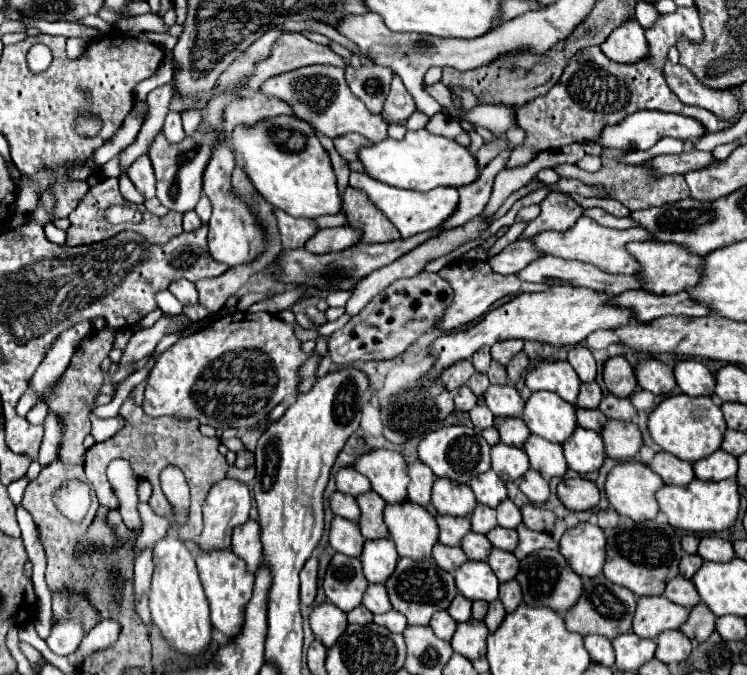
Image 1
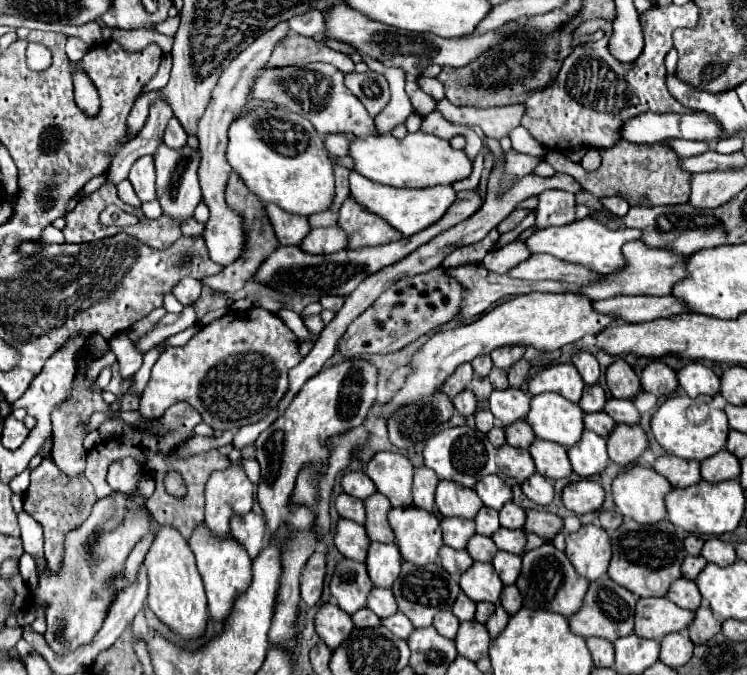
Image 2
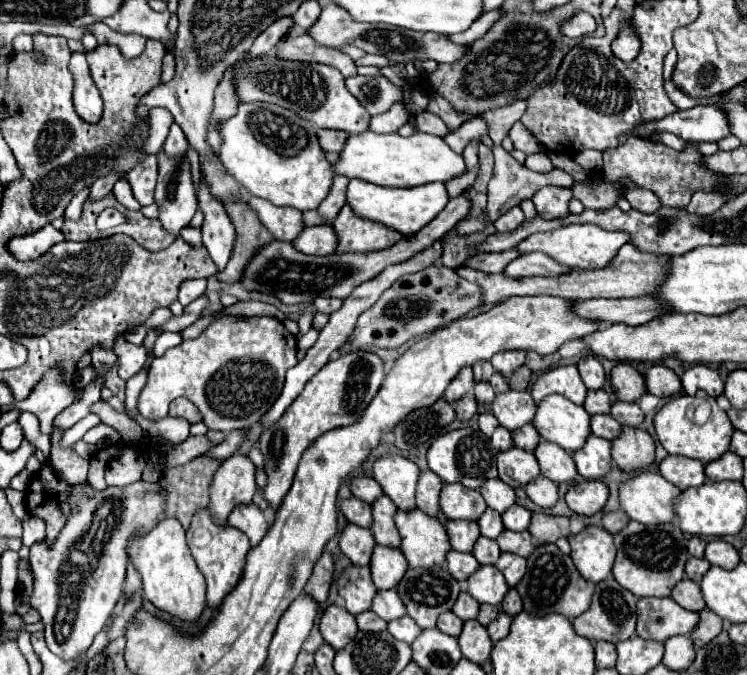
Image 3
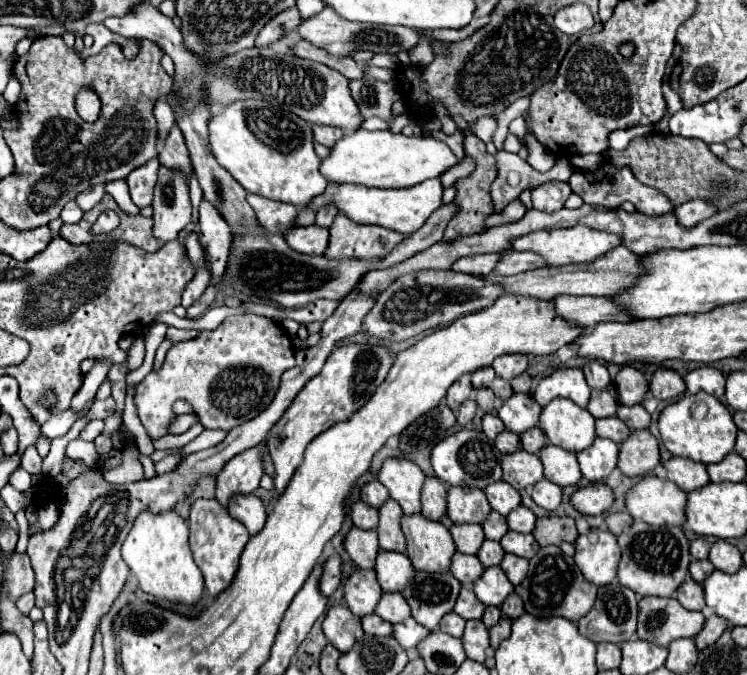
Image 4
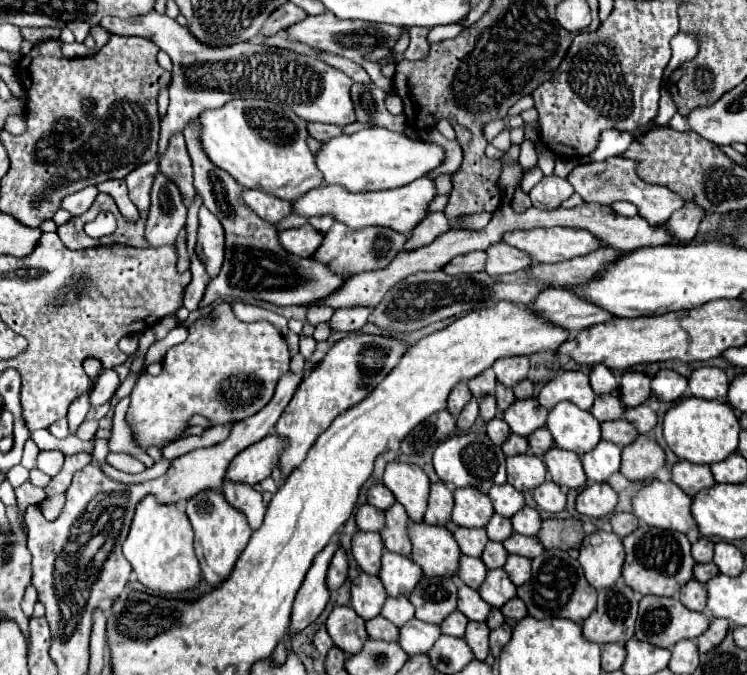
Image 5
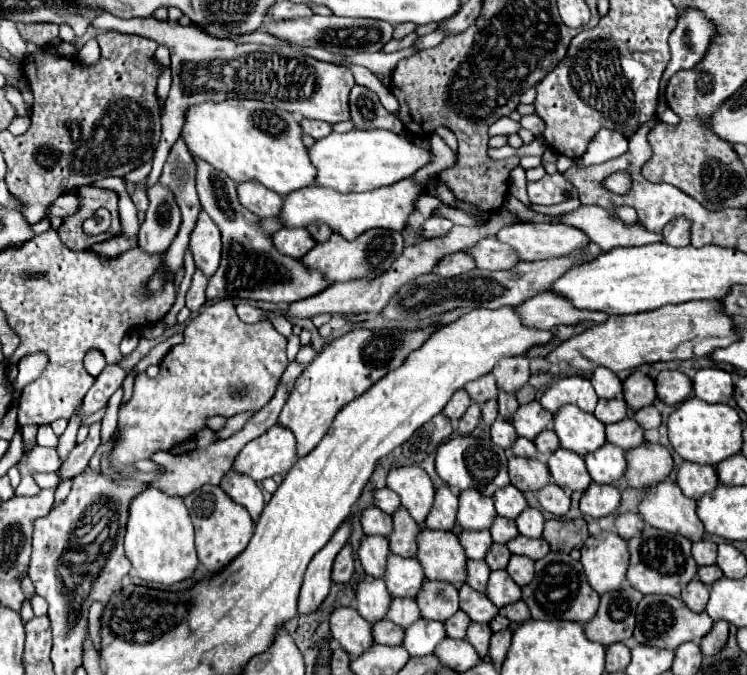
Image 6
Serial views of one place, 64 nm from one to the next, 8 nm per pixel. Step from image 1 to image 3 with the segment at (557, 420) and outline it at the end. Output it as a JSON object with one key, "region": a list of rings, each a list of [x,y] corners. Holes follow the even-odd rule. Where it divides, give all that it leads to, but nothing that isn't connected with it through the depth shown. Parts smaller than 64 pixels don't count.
{"region":[[[552,394],[536,404],[532,426],[544,440],[574,452],[588,438],[590,416],[584,406],[572,404],[560,394]]]}

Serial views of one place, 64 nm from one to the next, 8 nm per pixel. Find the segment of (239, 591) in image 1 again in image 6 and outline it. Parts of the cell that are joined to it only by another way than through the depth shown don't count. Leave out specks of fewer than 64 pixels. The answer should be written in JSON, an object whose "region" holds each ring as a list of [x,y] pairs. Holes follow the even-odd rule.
{"region":[[[202,486],[200,490],[192,492],[184,498],[186,508],[190,512],[190,518],[196,528],[196,552],[198,560],[204,564],[210,576],[224,570],[224,566],[230,564],[232,558],[236,558],[250,542],[254,532],[254,522],[248,516],[246,508],[240,508],[240,504],[228,500],[228,494],[220,486]]]}

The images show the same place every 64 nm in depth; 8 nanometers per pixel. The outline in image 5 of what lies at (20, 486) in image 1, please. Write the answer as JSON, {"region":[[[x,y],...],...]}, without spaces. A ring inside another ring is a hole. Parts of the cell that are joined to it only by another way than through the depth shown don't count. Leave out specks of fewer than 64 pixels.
{"region":[[[14,466],[12,470],[8,470],[8,482],[14,486],[14,488],[18,488],[18,486],[22,486],[24,482],[28,480],[28,470],[24,468],[24,466]]]}

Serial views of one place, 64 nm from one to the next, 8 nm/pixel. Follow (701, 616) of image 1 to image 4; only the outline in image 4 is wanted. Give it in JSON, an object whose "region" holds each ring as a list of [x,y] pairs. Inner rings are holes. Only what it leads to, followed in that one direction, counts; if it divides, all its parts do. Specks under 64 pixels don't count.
{"region":[[[716,614],[708,616],[706,622],[704,622],[702,632],[698,632],[698,636],[694,636],[696,648],[698,648],[698,650],[704,650],[706,646],[714,644],[714,642],[722,636],[722,632],[726,630],[726,624],[728,624],[728,622],[726,622],[724,618],[720,618],[720,616],[716,616]]]}

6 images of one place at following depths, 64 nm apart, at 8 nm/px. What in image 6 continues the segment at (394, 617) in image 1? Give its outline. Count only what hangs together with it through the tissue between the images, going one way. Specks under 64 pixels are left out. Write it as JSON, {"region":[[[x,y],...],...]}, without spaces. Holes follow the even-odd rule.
{"region":[[[416,620],[416,624],[410,624],[404,630],[404,642],[402,646],[408,650],[410,656],[428,656],[434,652],[436,644],[446,638],[444,624],[434,620]]]}

